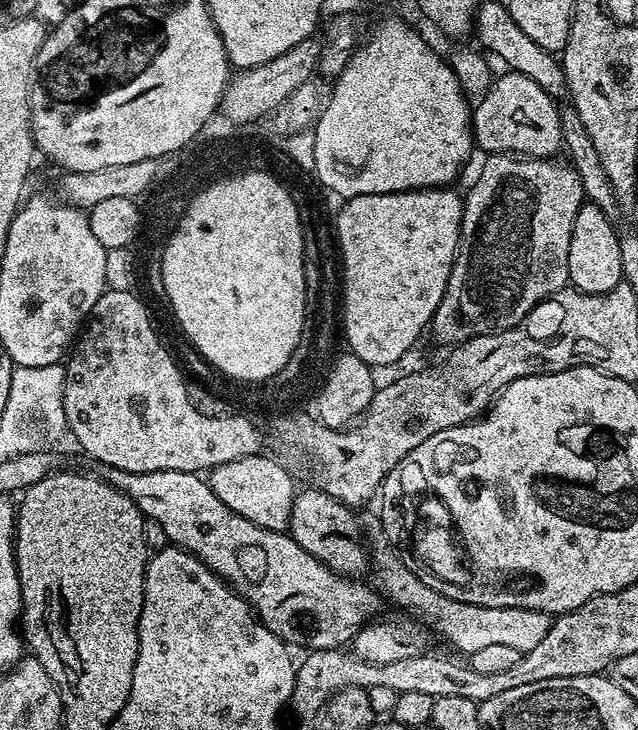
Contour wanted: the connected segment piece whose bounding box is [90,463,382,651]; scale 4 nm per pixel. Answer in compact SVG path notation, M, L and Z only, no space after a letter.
M97 463L91 465L90 471L102 482L122 490L122 494L126 494L126 498L130 498L130 502L138 506L145 518L158 522L169 545L182 548L191 556L197 556L211 572L215 572L221 580L231 584L236 595L248 601L267 629L290 646L304 646L304 649L311 651L345 647L351 643L357 630L379 613L377 611L382 600L371 585L364 585L360 580L342 576L328 568L312 554L307 554L302 546L294 542L289 533L254 526L254 522L242 518L242 514L234 514L234 510L226 507L212 493L207 479L201 478L197 473L178 470L131 472Z

